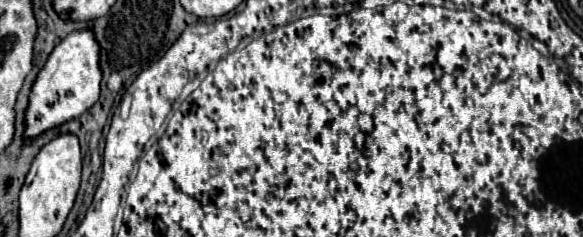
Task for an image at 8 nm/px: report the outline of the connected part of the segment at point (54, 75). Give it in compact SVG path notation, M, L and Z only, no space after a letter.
M91 30L71 32L55 50L49 54L45 66L39 70L35 84L29 94L29 106L25 110L25 132L23 138L31 140L41 136L43 132L61 126L69 120L79 118L85 110L89 110L99 98L99 44Z

